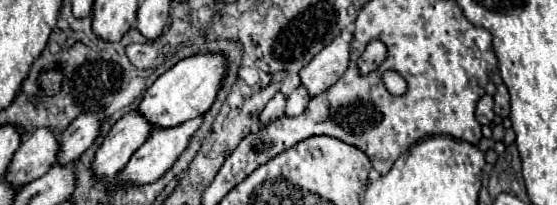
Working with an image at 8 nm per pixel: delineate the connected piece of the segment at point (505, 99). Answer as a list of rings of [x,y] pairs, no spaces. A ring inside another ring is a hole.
[[[505,85],[497,87],[497,93],[493,95],[495,99],[495,113],[501,117],[509,117],[509,91]]]

